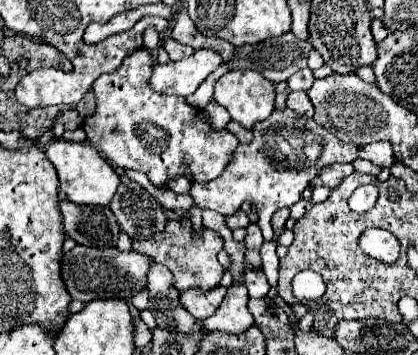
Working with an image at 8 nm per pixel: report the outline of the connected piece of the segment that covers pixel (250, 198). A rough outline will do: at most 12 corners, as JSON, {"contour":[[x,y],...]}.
{"contour":[[272,112],[228,168],[190,186],[200,208],[230,216],[294,206],[324,166],[354,162],[312,118]]}

